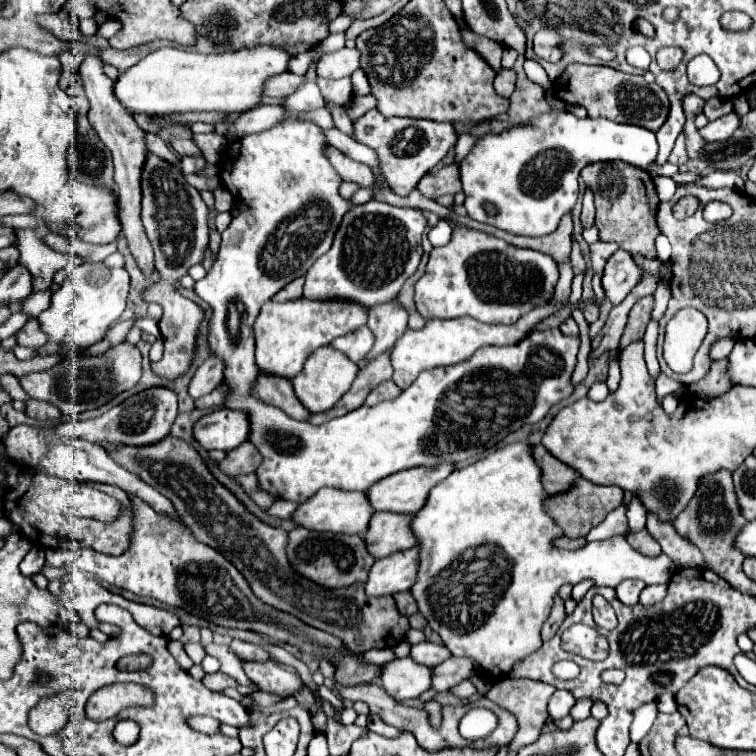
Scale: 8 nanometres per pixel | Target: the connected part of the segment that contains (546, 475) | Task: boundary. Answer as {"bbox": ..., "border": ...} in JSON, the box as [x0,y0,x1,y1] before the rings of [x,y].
{"bbox":[532,445,578,495],"border":[[[542,445],[532,447],[532,457],[542,471],[540,479],[542,479],[548,495],[566,491],[572,485],[572,481],[578,477],[578,473],[574,469],[570,469],[568,465],[560,463],[556,457],[552,457]]]}

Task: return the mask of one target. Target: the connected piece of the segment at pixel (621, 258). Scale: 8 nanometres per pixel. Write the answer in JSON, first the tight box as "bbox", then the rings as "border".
{"bbox":[602,249,642,305],"border":[[[618,249],[606,263],[602,275],[602,287],[612,305],[618,305],[642,279],[642,267],[634,261],[634,257]]]}

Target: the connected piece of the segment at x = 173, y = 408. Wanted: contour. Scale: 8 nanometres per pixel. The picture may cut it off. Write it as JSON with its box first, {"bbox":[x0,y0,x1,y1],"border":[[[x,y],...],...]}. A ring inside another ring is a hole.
{"bbox":[54,387,178,445],"border":[[[150,387],[146,391],[140,391],[120,405],[112,407],[104,415],[90,419],[90,421],[68,421],[54,427],[54,435],[60,437],[76,437],[86,439],[92,443],[112,441],[118,445],[150,445],[160,439],[164,439],[170,433],[170,427],[178,413],[178,395],[168,387]]]}

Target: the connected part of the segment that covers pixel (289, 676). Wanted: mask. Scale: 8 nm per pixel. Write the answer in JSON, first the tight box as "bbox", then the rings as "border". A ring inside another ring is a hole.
{"bbox":[244,661,304,695],"border":[[[264,661],[264,663],[244,663],[246,675],[258,683],[262,691],[274,693],[274,695],[294,695],[304,689],[304,683],[298,673],[282,669],[276,661]]]}

